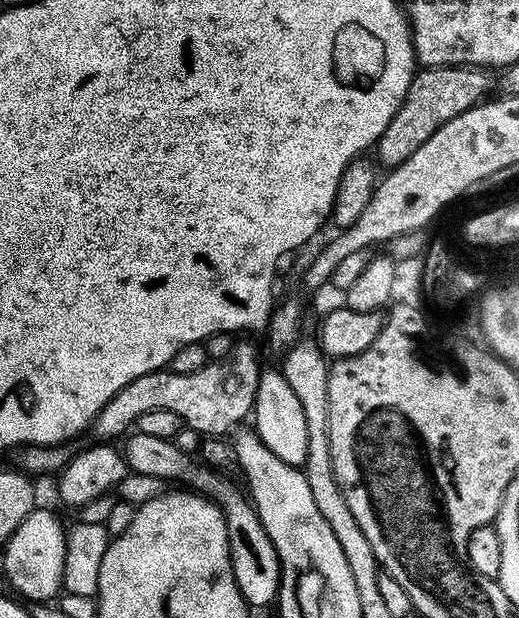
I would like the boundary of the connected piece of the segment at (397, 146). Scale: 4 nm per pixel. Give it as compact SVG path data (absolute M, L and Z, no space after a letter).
M451 65L438 69L421 68L413 76L394 119L390 119L386 131L382 131L379 141L376 142L375 160L380 165L384 164L384 169L388 171L405 163L443 124L449 123L455 116L462 115L473 105L479 105L489 96L488 88L494 85L494 81L487 76L491 77L483 68L470 65Z

